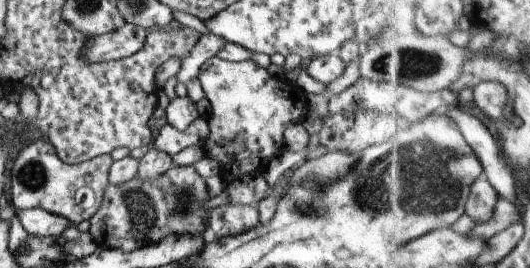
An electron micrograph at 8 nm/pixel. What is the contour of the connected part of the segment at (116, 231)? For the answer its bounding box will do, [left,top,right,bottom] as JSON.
[88,165,210,252]

